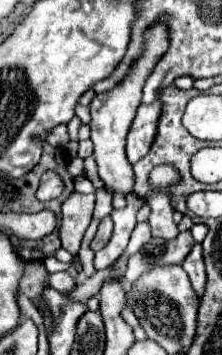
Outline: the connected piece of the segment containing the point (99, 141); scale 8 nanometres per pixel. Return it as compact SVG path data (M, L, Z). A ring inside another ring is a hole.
M158 23L152 29L148 29L146 41L144 41L144 53L136 61L136 65L132 67L130 75L116 89L106 91L106 93L98 93L94 97L94 101L90 103L90 140L94 145L93 156L96 163L98 163L100 179L104 181L106 189L112 189L114 209L124 209L126 207L126 197L132 193L134 171L132 171L132 163L126 159L126 149L124 149L126 147L126 135L128 135L130 123L136 115L136 109L140 105L144 81L146 81L148 73L152 71L152 67L156 65L156 61L164 55L166 49L168 49L168 29Z

